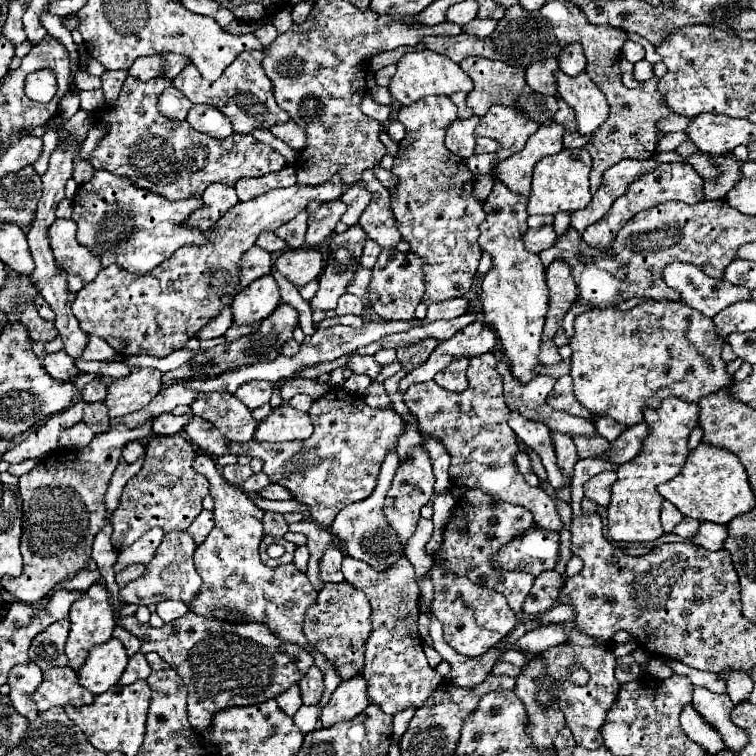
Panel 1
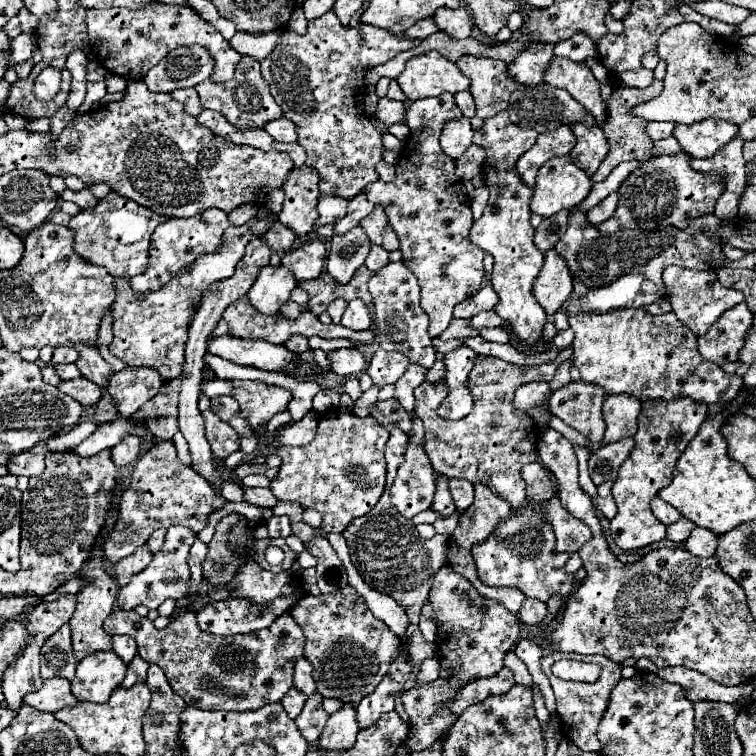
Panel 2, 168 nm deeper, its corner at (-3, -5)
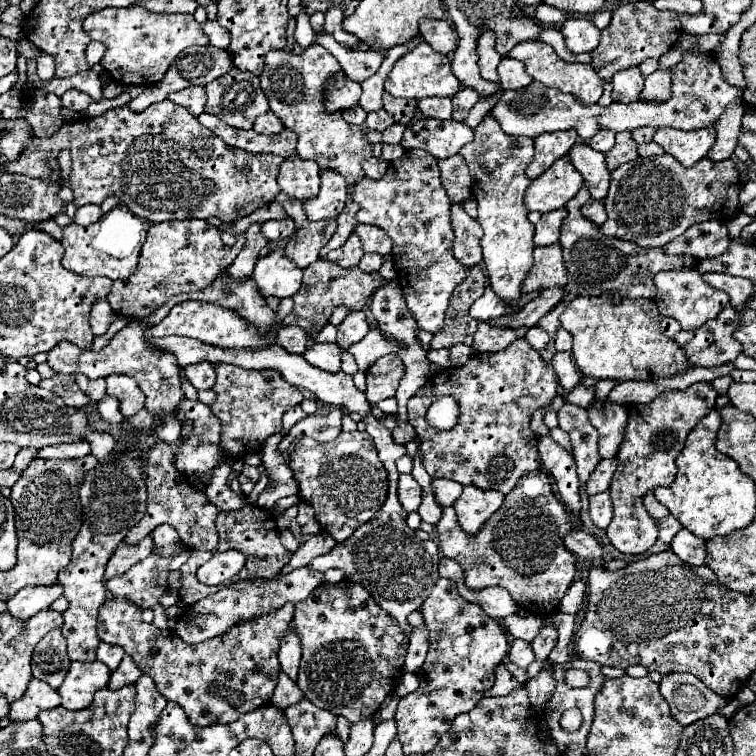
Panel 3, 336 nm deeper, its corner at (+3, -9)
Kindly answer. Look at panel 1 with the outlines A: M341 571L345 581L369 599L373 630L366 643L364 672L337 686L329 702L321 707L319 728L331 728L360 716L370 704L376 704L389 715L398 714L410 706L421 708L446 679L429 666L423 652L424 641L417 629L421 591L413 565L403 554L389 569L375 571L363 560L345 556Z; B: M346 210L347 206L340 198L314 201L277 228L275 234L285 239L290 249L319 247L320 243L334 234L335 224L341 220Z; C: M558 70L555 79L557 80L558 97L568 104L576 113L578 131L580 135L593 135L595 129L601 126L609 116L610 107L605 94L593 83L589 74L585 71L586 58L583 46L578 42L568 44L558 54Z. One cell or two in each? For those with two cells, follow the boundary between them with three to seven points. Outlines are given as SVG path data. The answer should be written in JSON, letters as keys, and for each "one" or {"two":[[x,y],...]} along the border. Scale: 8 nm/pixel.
{"A":{"two":[[362,675],[365,679],[365,694],[370,703]]},"B":{"two":[[306,209],[308,218],[303,242],[305,245]]},"C":{"two":[[558,69],[569,75],[575,75],[583,71]]}}

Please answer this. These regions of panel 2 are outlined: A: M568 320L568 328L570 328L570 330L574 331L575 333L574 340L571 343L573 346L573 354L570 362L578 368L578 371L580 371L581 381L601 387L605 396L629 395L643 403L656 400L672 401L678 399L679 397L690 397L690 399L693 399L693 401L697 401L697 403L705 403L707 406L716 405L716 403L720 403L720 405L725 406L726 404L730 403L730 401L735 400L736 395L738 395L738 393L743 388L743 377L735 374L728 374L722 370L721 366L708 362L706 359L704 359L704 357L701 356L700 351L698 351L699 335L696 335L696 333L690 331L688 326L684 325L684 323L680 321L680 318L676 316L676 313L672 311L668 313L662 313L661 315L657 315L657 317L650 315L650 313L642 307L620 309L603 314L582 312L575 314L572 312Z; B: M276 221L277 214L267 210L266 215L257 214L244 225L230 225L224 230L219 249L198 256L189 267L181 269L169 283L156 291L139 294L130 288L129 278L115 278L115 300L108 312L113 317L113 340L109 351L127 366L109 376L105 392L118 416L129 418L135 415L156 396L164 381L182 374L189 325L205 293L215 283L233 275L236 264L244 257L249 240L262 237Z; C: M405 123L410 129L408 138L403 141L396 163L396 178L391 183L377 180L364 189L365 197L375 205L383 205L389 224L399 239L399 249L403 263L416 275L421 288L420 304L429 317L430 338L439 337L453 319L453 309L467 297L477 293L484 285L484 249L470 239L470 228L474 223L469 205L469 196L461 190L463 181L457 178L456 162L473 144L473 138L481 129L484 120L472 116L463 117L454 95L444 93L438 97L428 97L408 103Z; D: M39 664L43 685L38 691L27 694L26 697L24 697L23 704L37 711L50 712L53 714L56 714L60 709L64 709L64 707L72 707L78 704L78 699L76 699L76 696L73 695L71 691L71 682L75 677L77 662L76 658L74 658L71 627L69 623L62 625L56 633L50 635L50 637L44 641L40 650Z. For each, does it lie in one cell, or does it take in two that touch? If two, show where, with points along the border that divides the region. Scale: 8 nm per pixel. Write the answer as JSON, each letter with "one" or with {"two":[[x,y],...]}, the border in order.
{"A":"one","B":{"two":[[127,366],[141,365],[151,367],[161,376],[163,381]]},"C":{"two":[[462,115],[460,118],[448,120],[443,125],[439,135],[439,145],[454,160]]},"D":{"two":[[43,680],[59,676],[70,682]]}}

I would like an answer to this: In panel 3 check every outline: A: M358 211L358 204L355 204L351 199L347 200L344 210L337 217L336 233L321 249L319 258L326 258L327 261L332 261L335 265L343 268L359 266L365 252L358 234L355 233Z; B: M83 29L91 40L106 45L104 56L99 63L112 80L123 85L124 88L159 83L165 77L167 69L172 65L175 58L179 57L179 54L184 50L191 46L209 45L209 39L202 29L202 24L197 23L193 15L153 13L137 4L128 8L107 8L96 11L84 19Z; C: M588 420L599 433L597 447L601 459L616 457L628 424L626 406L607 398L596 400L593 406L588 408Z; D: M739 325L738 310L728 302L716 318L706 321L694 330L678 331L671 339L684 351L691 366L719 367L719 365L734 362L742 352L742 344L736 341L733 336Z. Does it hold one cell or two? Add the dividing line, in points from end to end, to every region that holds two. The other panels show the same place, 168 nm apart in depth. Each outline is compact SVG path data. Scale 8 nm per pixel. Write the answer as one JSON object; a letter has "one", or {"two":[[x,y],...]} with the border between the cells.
{"A":{"two":[[354,232],[339,248],[330,250],[325,257]]},"B":"one","C":"one","D":"one"}

